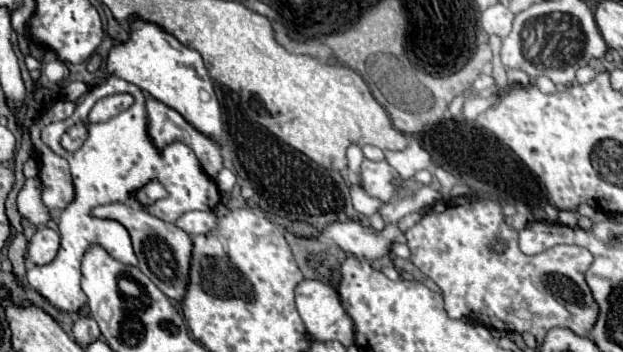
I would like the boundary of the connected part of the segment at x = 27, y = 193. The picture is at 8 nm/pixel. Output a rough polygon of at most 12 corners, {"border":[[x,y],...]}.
{"border":[[27,179],[17,195],[21,219],[45,225],[51,211],[41,201],[41,179]]}

